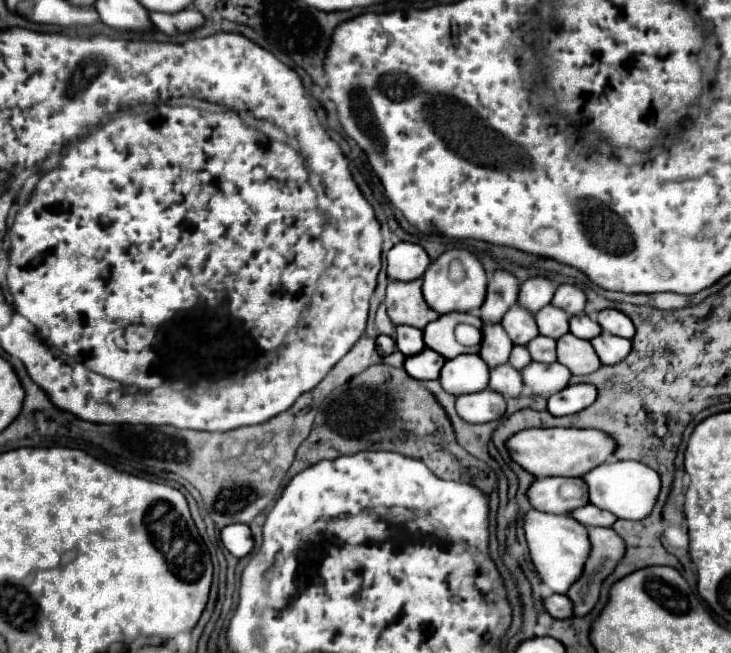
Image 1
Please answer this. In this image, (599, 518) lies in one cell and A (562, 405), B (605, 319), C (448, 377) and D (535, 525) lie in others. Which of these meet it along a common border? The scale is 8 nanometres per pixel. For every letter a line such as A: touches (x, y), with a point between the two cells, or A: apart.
A: apart
B: apart
C: apart
D: touches (579, 521)

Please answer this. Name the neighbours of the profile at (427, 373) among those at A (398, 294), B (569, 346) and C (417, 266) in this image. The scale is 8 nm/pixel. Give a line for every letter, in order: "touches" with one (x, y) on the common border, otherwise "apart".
A: apart
B: apart
C: apart

